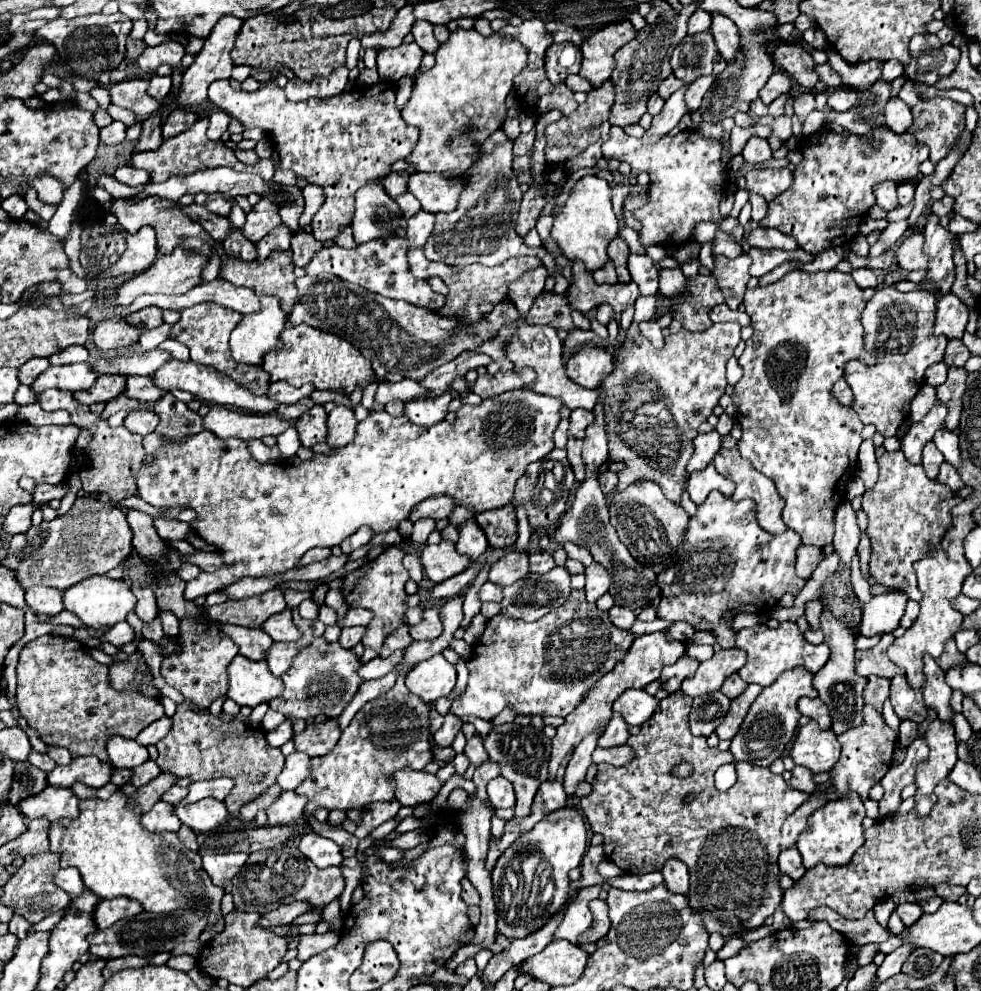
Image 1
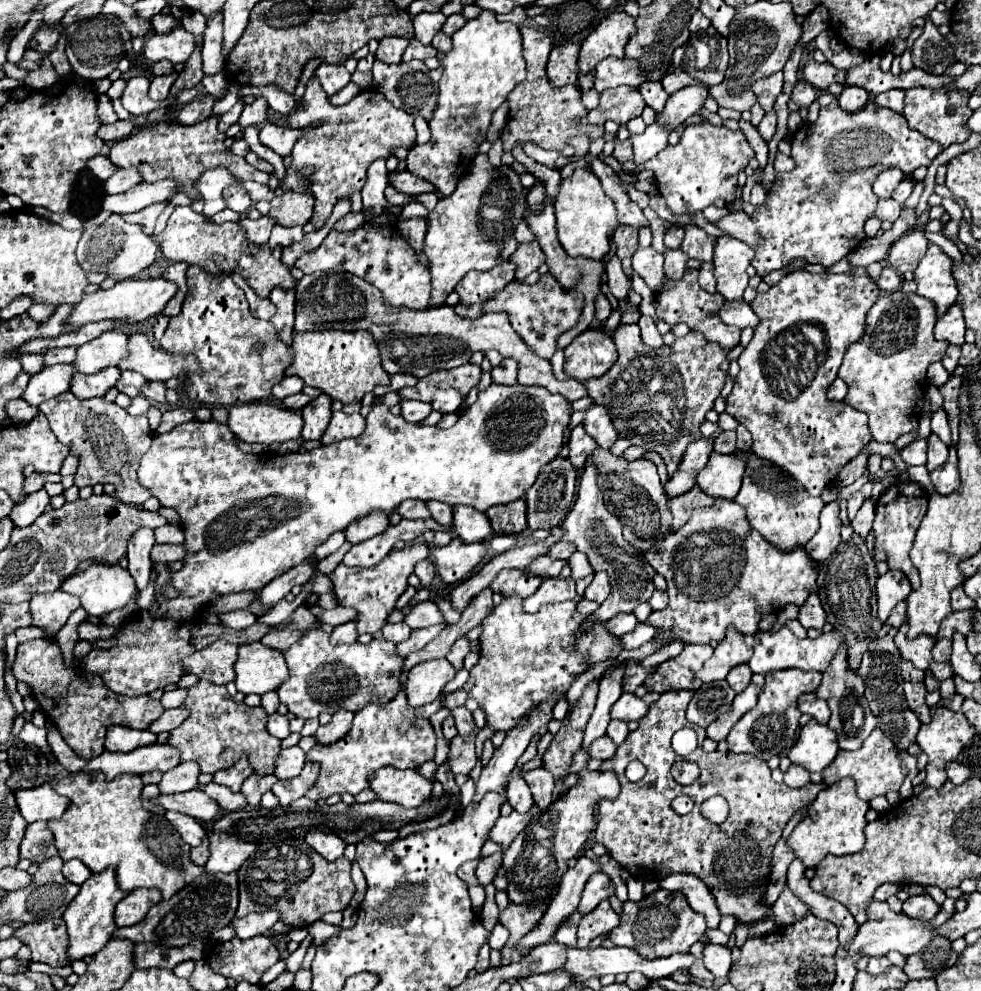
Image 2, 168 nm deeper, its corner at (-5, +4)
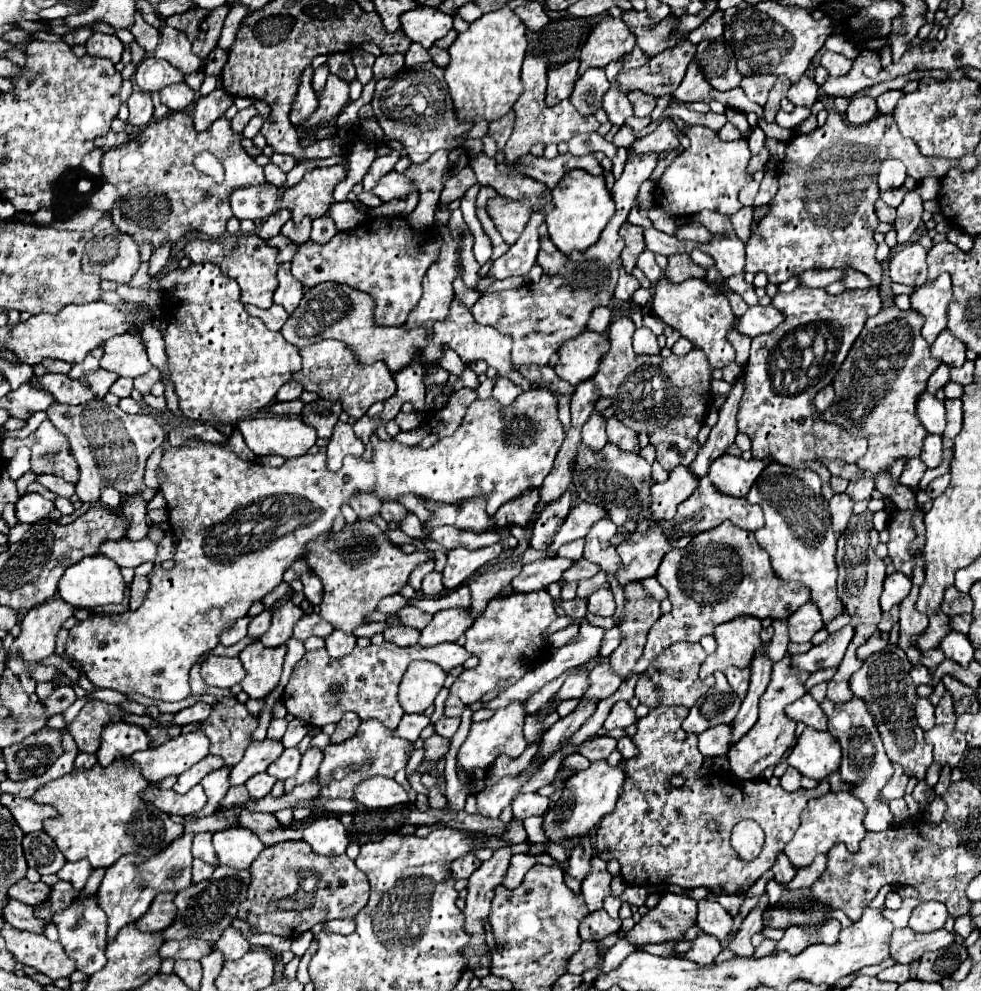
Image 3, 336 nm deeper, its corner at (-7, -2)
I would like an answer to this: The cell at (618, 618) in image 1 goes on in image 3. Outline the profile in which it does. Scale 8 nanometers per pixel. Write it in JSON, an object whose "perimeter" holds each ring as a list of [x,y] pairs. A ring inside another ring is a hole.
{"perimeter":[[[614,626],[612,630],[606,630],[604,638],[602,638],[602,646],[600,646],[600,656],[610,656],[620,644],[620,630]]]}

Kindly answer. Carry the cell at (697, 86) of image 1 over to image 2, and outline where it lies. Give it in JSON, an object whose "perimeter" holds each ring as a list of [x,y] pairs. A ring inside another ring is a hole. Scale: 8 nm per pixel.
{"perimeter":[[[702,84],[682,88],[668,98],[666,108],[656,116],[656,120],[666,122],[668,128],[674,130],[686,118],[690,118],[692,114],[698,114],[698,110],[702,110],[706,98],[708,98],[708,88]]]}

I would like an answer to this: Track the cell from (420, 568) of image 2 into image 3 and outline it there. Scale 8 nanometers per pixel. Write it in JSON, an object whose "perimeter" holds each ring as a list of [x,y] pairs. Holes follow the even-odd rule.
{"perimeter":[[[430,572],[428,576],[424,576],[424,580],[422,580],[422,592],[424,592],[426,596],[440,596],[440,594],[444,592],[442,574]]]}

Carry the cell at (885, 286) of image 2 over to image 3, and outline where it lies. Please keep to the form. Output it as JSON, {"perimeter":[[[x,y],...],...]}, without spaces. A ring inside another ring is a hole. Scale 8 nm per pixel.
{"perimeter":[[[850,270],[846,278],[842,278],[842,284],[846,288],[870,288],[870,280],[862,272],[856,272],[856,270]]]}

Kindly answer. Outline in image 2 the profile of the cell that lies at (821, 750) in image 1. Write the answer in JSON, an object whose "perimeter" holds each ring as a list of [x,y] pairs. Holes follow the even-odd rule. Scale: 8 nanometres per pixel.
{"perimeter":[[[810,720],[800,728],[798,742],[788,752],[788,758],[810,772],[822,772],[828,764],[834,762],[838,754],[838,740],[832,728]]]}

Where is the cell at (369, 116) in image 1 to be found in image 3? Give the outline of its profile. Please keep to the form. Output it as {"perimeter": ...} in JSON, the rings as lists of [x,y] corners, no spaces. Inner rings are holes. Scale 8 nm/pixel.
{"perimeter":[[[322,64],[320,68],[316,68],[316,72],[314,72],[314,80],[312,80],[312,84],[314,84],[314,90],[316,92],[320,92],[322,88],[324,88],[324,84],[326,84],[326,78],[330,76],[330,70],[328,70],[328,64]]]}

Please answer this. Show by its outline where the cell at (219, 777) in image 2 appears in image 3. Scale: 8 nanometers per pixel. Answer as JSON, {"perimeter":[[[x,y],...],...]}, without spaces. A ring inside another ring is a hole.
{"perimeter":[[[266,738],[264,742],[252,742],[246,748],[244,758],[232,768],[230,784],[244,784],[248,778],[256,776],[258,772],[266,772],[266,768],[284,752],[282,742],[274,742]]]}

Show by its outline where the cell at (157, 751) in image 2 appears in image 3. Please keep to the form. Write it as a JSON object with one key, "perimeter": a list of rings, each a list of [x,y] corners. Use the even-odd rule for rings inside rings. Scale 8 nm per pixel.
{"perimeter":[[[200,730],[190,734],[180,734],[178,738],[162,744],[154,750],[134,752],[132,762],[140,764],[142,774],[148,782],[160,782],[166,776],[182,774],[196,762],[206,758],[210,752],[210,740]]]}

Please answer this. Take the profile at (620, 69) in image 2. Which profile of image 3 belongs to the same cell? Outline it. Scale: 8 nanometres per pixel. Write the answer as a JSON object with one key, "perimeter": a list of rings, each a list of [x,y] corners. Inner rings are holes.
{"perimeter":[[[686,38],[676,46],[666,48],[662,54],[654,56],[642,68],[622,70],[616,78],[620,90],[624,94],[628,94],[630,90],[642,90],[656,98],[664,94],[672,94],[680,86],[686,68],[694,58],[694,50],[696,46]]]}

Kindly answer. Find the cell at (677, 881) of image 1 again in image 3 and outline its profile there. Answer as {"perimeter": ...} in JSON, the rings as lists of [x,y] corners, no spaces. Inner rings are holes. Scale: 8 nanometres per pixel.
{"perimeter":[[[700,900],[696,924],[698,924],[700,930],[716,936],[718,940],[726,940],[732,932],[732,916],[718,902]]]}

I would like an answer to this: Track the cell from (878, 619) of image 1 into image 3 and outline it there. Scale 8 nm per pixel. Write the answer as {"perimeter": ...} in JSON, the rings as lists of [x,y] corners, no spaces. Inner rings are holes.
{"perimeter":[[[892,572],[884,578],[884,592],[880,596],[882,610],[890,610],[894,604],[900,604],[910,594],[912,582],[902,572]]]}

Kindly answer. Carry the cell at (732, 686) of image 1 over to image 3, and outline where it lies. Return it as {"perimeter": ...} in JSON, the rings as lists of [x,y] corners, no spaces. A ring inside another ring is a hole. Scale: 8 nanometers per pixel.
{"perimeter":[[[726,668],[726,678],[732,686],[732,690],[744,698],[748,692],[748,684],[750,684],[750,670],[748,668]]]}

